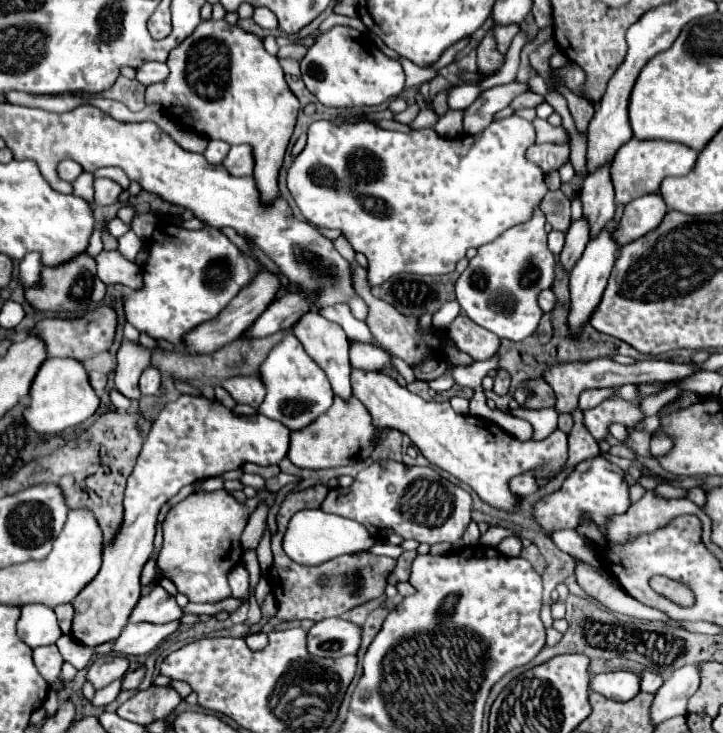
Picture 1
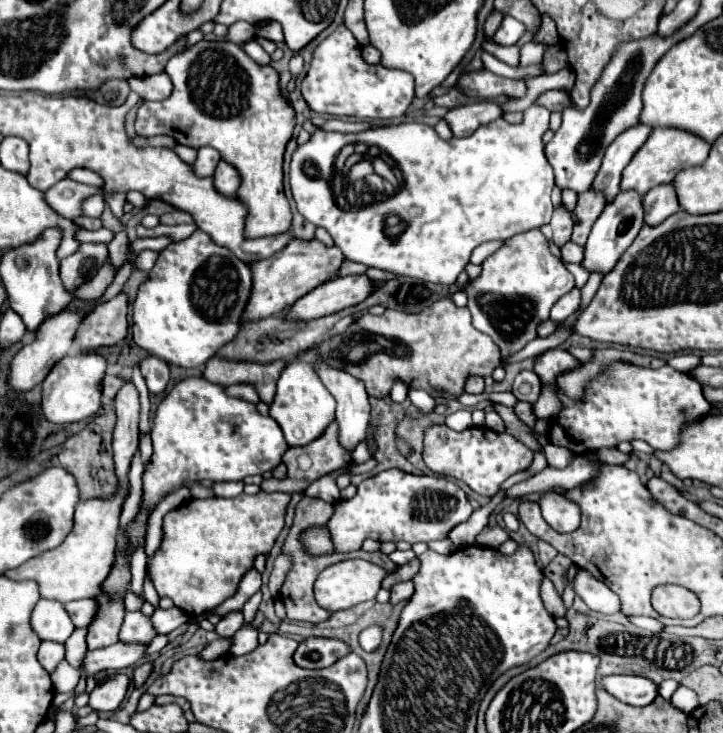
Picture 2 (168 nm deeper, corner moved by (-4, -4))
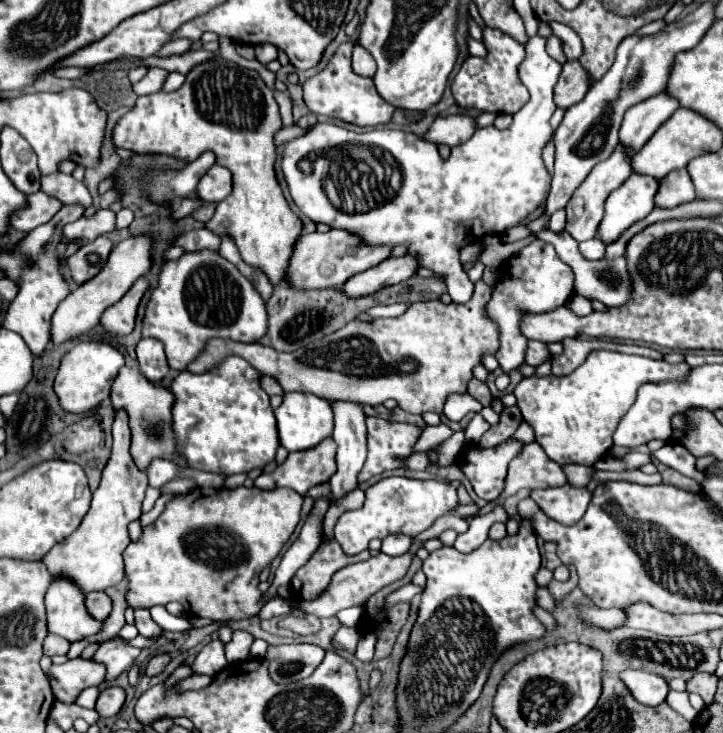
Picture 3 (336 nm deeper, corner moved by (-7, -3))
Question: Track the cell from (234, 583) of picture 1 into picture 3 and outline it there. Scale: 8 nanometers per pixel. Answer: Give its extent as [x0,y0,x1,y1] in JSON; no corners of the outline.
[191,640,227,676]

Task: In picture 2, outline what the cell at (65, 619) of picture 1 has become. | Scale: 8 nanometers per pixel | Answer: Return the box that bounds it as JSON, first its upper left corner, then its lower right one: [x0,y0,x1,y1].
[64,599,96,627]

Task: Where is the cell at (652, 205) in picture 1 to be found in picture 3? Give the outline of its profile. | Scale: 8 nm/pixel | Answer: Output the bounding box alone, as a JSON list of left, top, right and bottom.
[655,168,697,208]

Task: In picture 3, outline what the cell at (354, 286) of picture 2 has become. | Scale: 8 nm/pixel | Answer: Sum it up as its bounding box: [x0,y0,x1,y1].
[343,256,421,296]

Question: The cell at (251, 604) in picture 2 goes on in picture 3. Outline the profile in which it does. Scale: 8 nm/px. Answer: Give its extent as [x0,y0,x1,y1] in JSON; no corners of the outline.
[225,632,253,664]

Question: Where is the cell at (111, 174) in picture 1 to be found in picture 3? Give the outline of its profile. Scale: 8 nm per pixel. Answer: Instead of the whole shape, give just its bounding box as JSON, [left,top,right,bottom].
[63,210,115,240]

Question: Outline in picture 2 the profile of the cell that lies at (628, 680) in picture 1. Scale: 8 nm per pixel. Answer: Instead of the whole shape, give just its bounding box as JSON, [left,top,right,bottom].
[600,675,658,705]

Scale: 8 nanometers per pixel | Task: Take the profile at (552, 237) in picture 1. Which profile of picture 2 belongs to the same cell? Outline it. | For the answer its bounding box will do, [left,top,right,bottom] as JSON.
[560,241,584,263]

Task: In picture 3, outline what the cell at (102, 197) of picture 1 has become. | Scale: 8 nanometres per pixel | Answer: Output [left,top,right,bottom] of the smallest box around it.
[43,172,91,208]

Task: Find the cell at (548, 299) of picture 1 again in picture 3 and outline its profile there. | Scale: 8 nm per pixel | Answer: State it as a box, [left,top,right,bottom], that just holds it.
[567,296,593,316]

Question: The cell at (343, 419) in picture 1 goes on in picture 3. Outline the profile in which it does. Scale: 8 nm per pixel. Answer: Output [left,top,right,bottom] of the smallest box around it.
[255,438,337,494]

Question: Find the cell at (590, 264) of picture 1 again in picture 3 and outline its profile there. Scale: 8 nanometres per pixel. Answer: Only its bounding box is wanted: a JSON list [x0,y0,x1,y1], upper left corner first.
[599,172,659,244]

